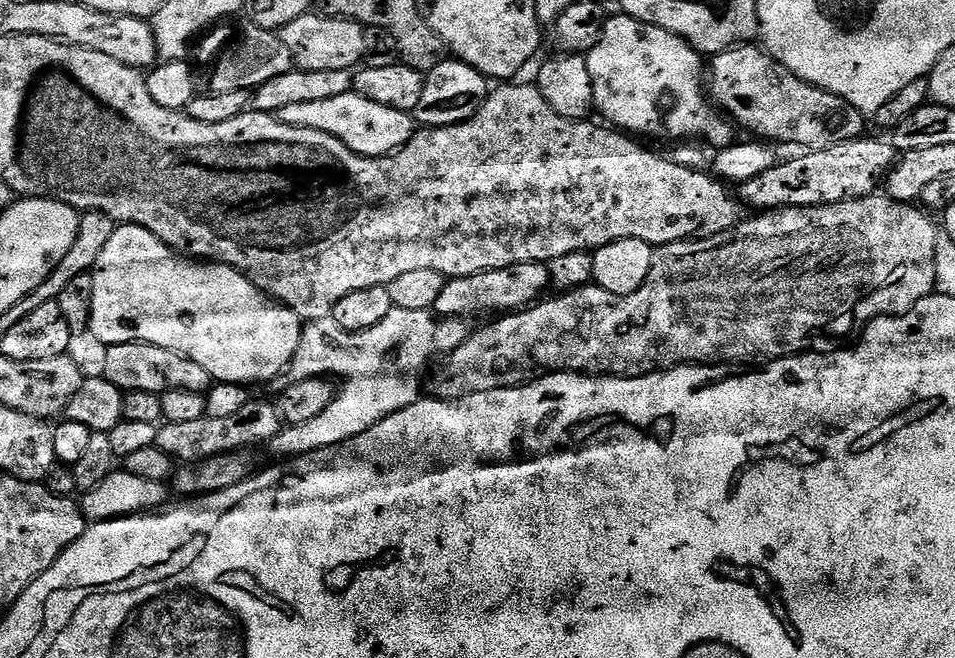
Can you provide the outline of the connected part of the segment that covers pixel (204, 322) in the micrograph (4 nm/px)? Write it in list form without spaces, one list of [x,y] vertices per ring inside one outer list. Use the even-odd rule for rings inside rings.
[[[122,224],[116,227],[110,242],[106,242],[106,250],[102,250],[102,254],[98,254],[98,262],[96,267],[92,269],[91,274],[94,278],[94,310],[92,311],[90,332],[91,335],[96,335],[96,340],[100,343],[100,346],[125,344],[126,342],[162,346],[166,350],[174,350],[178,354],[190,358],[190,362],[198,362],[198,366],[203,366],[212,375],[213,381],[221,384],[243,384],[245,386],[253,386],[252,384],[258,383],[259,380],[272,381],[275,376],[280,375],[288,367],[298,348],[302,321],[298,314],[294,314],[294,310],[290,310],[284,304],[273,300],[268,293],[255,288],[238,269],[225,264],[197,262],[195,259],[185,258],[183,255],[167,248],[159,238],[154,234],[150,234],[150,230],[146,230],[142,226]]]

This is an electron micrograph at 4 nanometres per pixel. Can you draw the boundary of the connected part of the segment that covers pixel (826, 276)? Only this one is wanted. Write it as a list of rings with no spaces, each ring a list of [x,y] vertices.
[[[873,194],[863,196],[860,200],[847,200],[821,208],[778,208],[753,217],[753,220],[741,219],[736,227],[722,234],[696,238],[691,242],[659,245],[652,253],[652,265],[646,282],[638,290],[634,290],[634,294],[610,294],[610,290],[595,286],[574,288],[563,294],[556,294],[553,300],[544,298],[521,311],[501,315],[485,328],[477,327],[468,340],[458,346],[458,350],[443,357],[444,364],[435,365],[436,373],[434,368],[430,376],[431,395],[437,400],[461,400],[470,394],[482,394],[486,390],[517,388],[519,384],[528,384],[550,372],[582,372],[593,376],[644,376],[647,372],[667,370],[682,364],[756,366],[761,362],[780,360],[784,356],[794,356],[805,351],[807,344],[804,343],[814,332],[825,332],[828,336],[848,336],[855,330],[856,324],[867,326],[878,316],[901,316],[904,312],[909,312],[922,298],[933,295],[938,224],[937,221],[936,224],[932,221],[935,219],[927,211],[921,210],[915,203],[903,204],[891,200],[887,194]]]

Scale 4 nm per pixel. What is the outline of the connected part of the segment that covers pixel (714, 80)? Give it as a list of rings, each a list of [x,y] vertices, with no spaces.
[[[749,42],[735,48],[728,48],[725,52],[717,52],[711,60],[706,72],[706,88],[710,93],[711,103],[733,125],[741,124],[753,137],[765,142],[779,142],[781,145],[782,143],[797,144],[797,149],[817,152],[826,150],[830,146],[838,146],[838,142],[850,142],[865,135],[866,116],[858,110],[856,104],[846,102],[846,98],[838,94],[830,94],[798,78],[793,72],[786,70],[782,62],[778,62],[767,50],[755,43]]]

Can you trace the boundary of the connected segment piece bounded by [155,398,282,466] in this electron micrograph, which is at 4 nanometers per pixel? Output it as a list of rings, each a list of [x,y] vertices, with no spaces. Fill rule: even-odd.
[[[252,398],[246,406],[242,406],[242,410],[238,410],[238,414],[234,414],[234,418],[210,418],[206,415],[194,422],[161,423],[156,429],[155,445],[170,454],[173,461],[191,466],[215,456],[255,449],[255,444],[267,445],[281,435],[280,428],[282,421],[275,403],[271,399]]]

